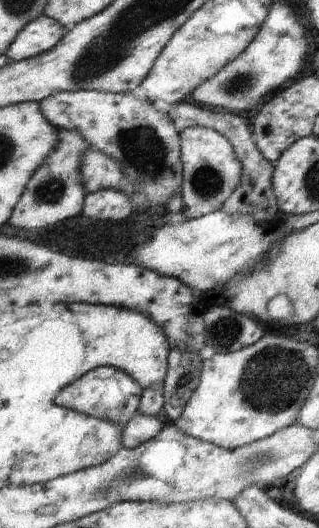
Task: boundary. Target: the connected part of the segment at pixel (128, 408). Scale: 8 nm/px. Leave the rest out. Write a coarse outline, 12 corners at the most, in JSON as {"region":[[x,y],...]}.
{"region":[[99,367],[65,386],[57,406],[124,426],[143,388]]}

